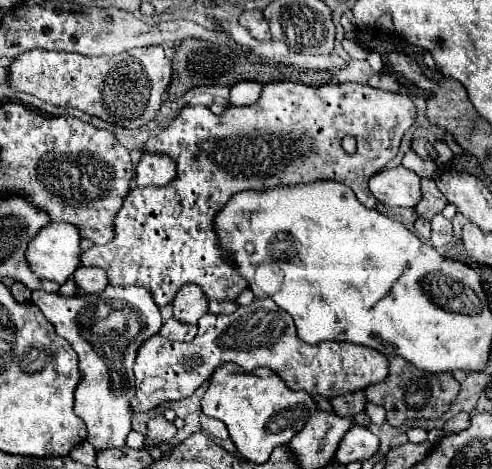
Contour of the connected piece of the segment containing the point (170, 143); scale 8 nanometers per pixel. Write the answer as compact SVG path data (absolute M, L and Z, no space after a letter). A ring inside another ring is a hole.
M270 82L264 86L262 96L254 106L228 106L220 116L206 106L186 106L158 136L148 138L142 146L142 154L158 152L170 156L176 164L176 178L166 186L132 188L114 218L114 238L104 246L92 246L82 252L82 266L98 266L106 270L110 286L142 286L150 290L154 304L160 308L170 304L184 284L200 286L208 300L234 302L248 284L222 260L222 252L214 242L216 234L212 232L216 212L242 190L268 190L316 180L342 182L354 190L356 198L366 208L374 208L376 198L368 192L368 178L380 172L398 154L400 140L416 118L416 106L408 96L354 82L324 84L318 88L296 82ZM346 134L354 136L358 142L356 154L352 156L340 146Z

